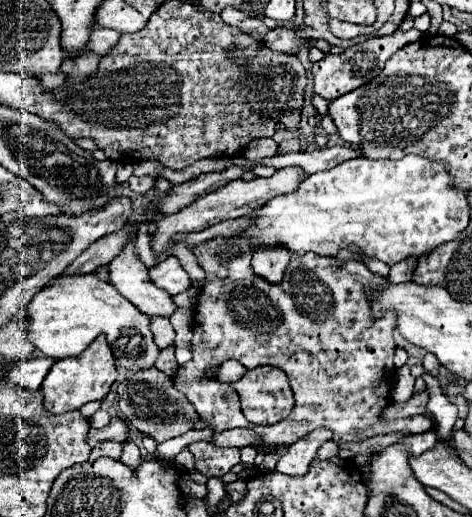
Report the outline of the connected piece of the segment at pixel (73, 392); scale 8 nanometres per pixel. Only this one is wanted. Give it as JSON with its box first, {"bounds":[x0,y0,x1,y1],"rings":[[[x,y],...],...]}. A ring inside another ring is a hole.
{"bounds":[41,336,117,414],"rings":[[[97,336],[79,356],[55,360],[49,376],[45,376],[41,384],[43,404],[53,414],[63,414],[71,410],[79,410],[83,404],[93,400],[103,400],[109,394],[111,384],[117,380],[117,366],[115,356],[105,340],[105,336]]]}

